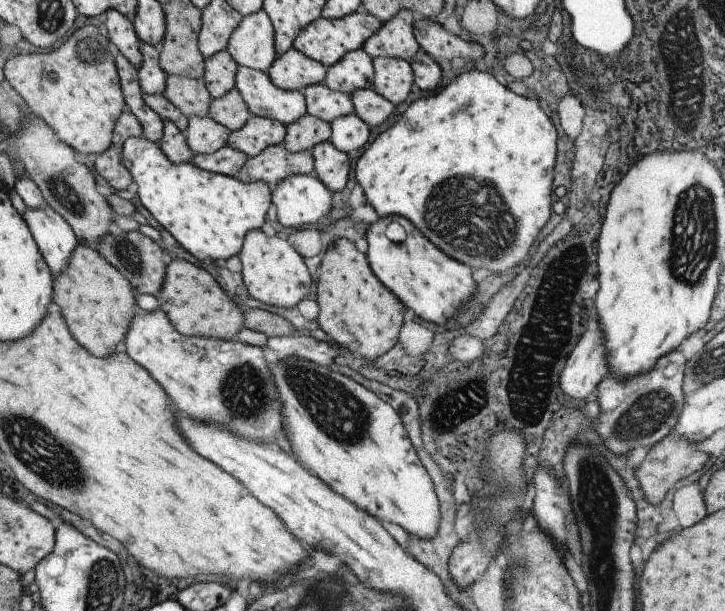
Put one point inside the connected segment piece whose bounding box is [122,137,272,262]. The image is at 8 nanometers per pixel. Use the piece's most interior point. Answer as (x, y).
(208, 213)

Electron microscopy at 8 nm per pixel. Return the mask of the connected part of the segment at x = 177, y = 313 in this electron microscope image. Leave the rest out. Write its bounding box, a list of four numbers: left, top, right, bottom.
[162,259,245,340]

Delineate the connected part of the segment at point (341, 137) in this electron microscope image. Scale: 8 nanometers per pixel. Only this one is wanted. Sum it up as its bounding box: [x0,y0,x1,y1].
[330,113,371,152]

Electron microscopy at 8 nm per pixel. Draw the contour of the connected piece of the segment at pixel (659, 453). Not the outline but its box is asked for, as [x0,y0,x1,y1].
[635,433,709,505]

